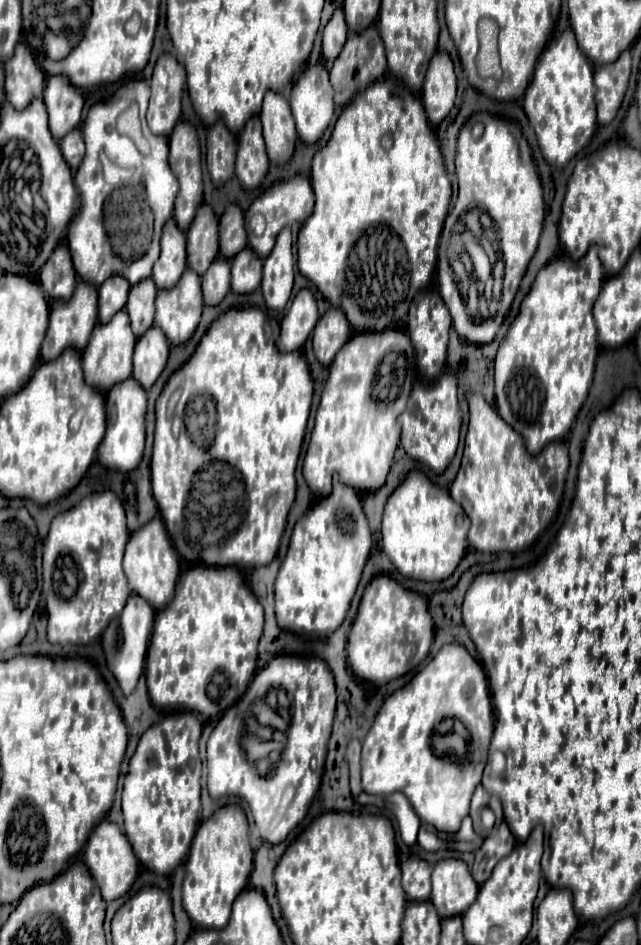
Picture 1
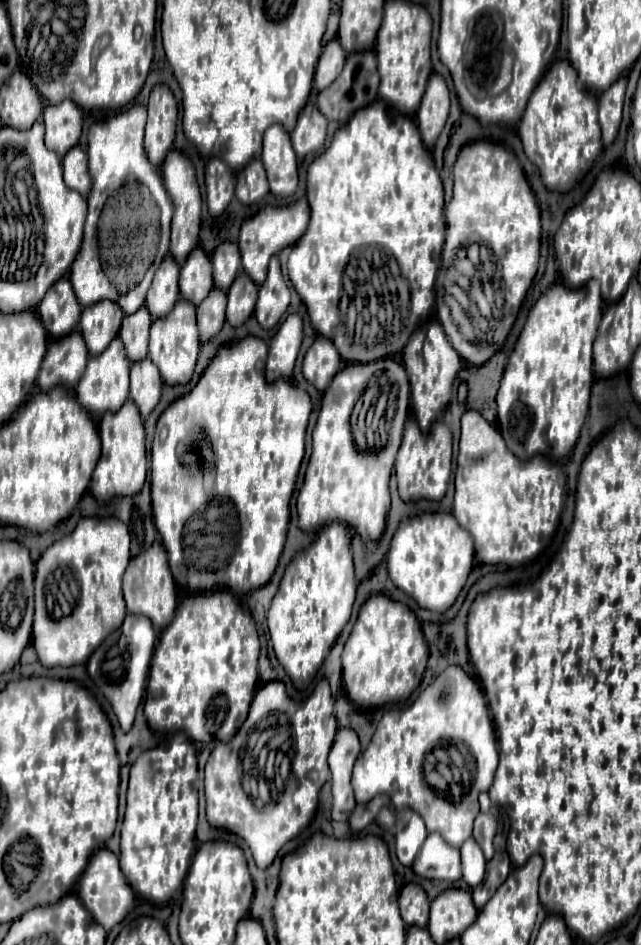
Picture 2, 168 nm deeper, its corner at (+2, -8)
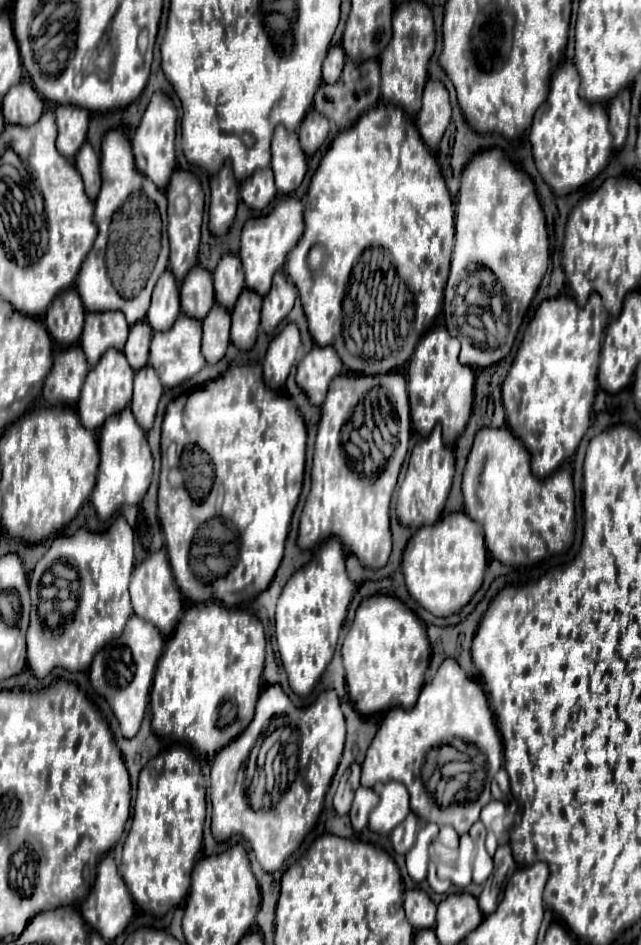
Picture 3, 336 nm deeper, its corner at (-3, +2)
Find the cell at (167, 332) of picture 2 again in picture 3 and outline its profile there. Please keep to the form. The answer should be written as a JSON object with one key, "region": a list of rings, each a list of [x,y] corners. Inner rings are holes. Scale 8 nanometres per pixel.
{"region":[[[179,314],[175,324],[171,326],[171,330],[153,334],[149,366],[157,372],[157,376],[161,378],[161,384],[165,388],[175,388],[175,386],[183,384],[185,380],[193,378],[205,366],[205,358],[201,354],[201,330],[199,330],[199,326],[201,326],[201,322],[191,322],[191,318],[183,318],[183,314]]]}

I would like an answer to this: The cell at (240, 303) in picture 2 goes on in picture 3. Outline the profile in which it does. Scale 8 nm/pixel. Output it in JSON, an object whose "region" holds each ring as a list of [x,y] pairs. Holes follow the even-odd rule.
{"region":[[[243,290],[231,312],[231,342],[239,350],[251,350],[257,340],[261,296],[253,290]]]}

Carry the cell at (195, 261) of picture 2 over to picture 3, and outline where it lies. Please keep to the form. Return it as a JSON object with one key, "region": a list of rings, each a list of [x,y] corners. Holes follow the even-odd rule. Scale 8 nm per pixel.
{"region":[[[195,266],[195,270],[187,274],[179,290],[181,290],[181,312],[189,318],[203,320],[215,304],[213,278],[201,266]]]}

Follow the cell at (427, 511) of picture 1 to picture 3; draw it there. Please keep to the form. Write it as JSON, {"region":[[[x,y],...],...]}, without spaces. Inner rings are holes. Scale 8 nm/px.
{"region":[[[453,512],[435,526],[421,526],[403,554],[403,574],[409,594],[433,616],[447,618],[471,602],[487,570],[483,528],[463,512]]]}

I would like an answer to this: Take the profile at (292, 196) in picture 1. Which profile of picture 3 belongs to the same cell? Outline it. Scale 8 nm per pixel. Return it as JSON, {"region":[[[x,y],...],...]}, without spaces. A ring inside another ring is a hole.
{"region":[[[285,198],[267,216],[247,220],[241,232],[239,250],[239,258],[245,270],[245,286],[249,290],[255,290],[259,296],[265,296],[271,288],[273,274],[283,268],[285,256],[299,242],[301,234],[303,234],[303,204],[297,198]]]}

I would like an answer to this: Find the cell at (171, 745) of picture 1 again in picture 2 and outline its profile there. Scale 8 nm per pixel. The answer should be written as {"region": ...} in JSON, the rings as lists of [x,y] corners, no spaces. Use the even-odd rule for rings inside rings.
{"region":[[[176,732],[168,742],[144,750],[130,768],[126,814],[120,830],[120,868],[132,890],[156,904],[166,904],[182,886],[196,850],[196,776],[196,746],[184,732]]]}

